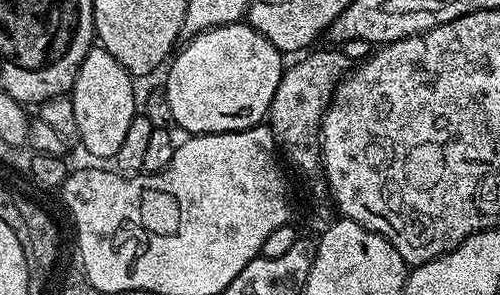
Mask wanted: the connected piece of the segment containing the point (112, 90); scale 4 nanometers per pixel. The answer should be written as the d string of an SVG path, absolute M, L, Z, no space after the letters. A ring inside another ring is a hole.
M94 47L83 59L71 90L77 124L76 140L93 157L116 158L131 119L138 116L139 97L133 94L134 78L106 49Z

